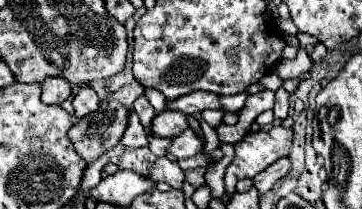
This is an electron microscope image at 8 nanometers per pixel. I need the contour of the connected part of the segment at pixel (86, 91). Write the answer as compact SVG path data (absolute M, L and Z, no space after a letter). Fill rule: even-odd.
M80 86L80 90L72 98L72 106L76 110L76 118L82 118L82 116L98 110L100 100L98 100L96 92L90 86Z

